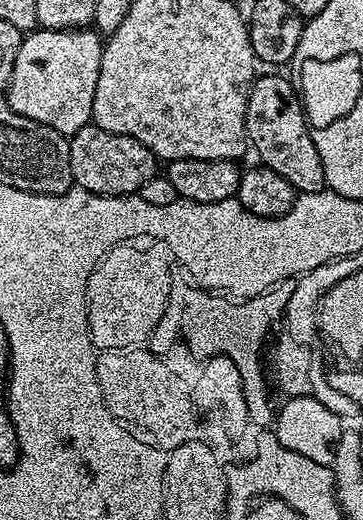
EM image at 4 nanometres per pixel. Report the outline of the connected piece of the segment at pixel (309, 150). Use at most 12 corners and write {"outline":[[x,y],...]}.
{"outline":[[257,76],[246,131],[297,194],[326,186],[297,86]]}

